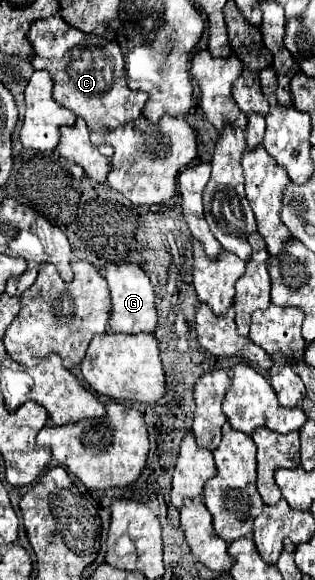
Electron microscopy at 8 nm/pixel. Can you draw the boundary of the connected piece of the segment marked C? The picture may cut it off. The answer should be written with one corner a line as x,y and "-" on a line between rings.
61,17
37,21
35,25
31,25
27,39
35,49
35,57
31,59
33,67
45,69
53,75
55,101
71,109
77,117
83,117
85,123
87,117
113,117
111,125
119,127
129,119
141,115
147,103
147,93
129,89
125,59
115,41
83,33
67,25

